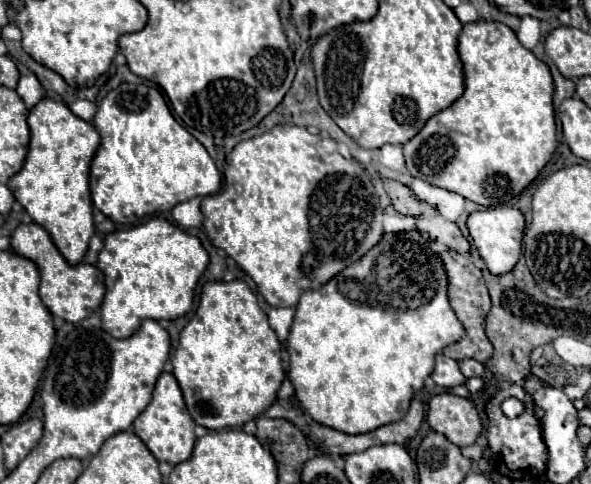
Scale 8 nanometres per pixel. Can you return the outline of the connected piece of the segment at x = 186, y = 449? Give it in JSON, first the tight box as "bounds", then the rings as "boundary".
{"bounds":[132,372,196,466],"boundary":[[[168,372],[160,374],[150,404],[134,420],[132,426],[134,426],[134,434],[148,446],[148,450],[152,452],[152,456],[158,462],[168,462],[168,464],[176,466],[192,456],[192,448],[194,448],[194,440],[196,440],[196,434],[194,434],[196,422],[190,418],[184,398],[182,398],[182,390],[172,374],[168,374]]]}

